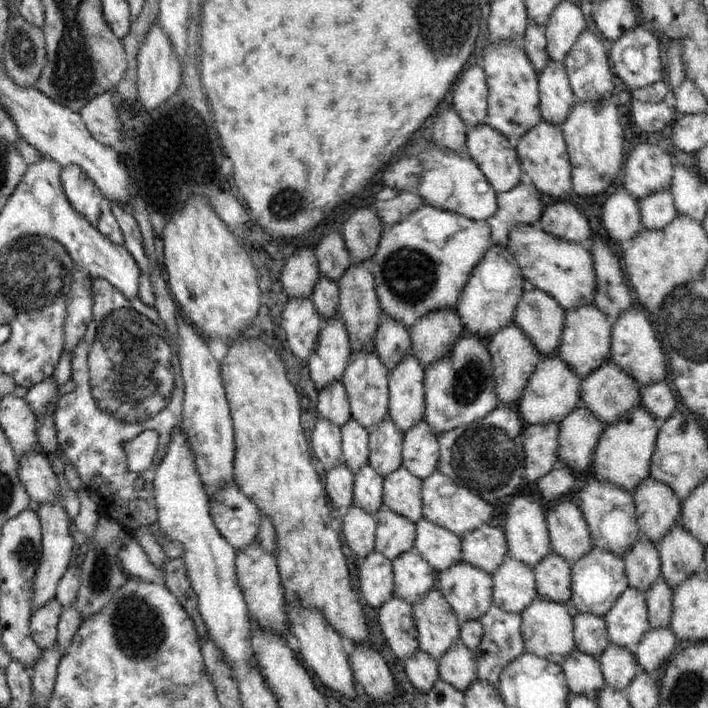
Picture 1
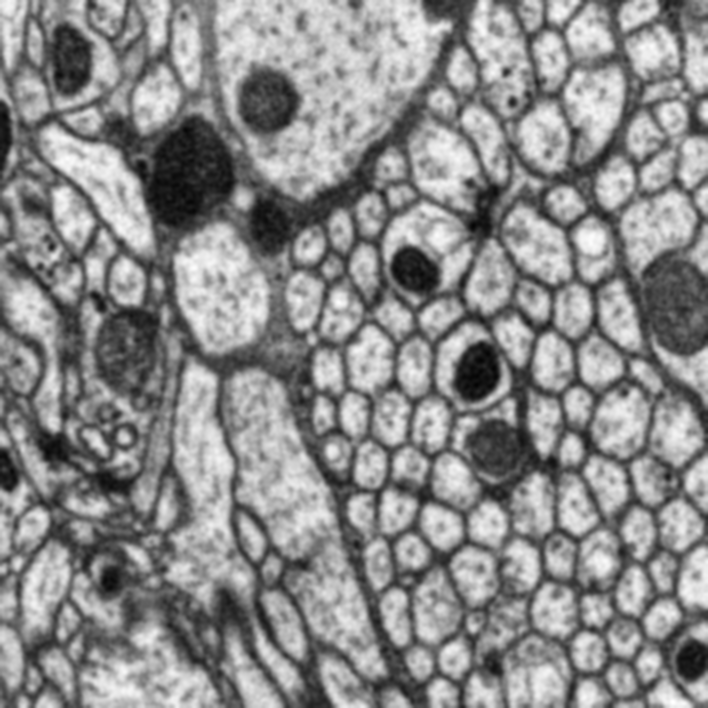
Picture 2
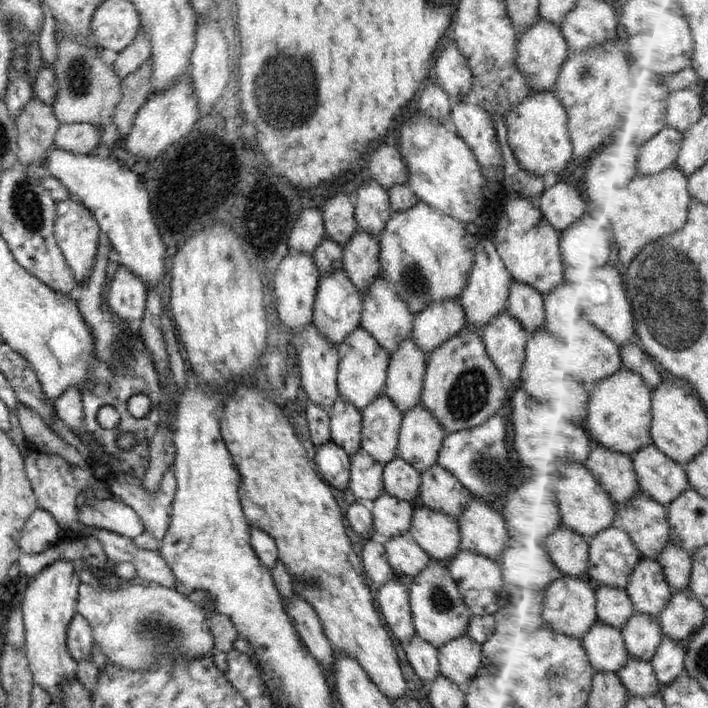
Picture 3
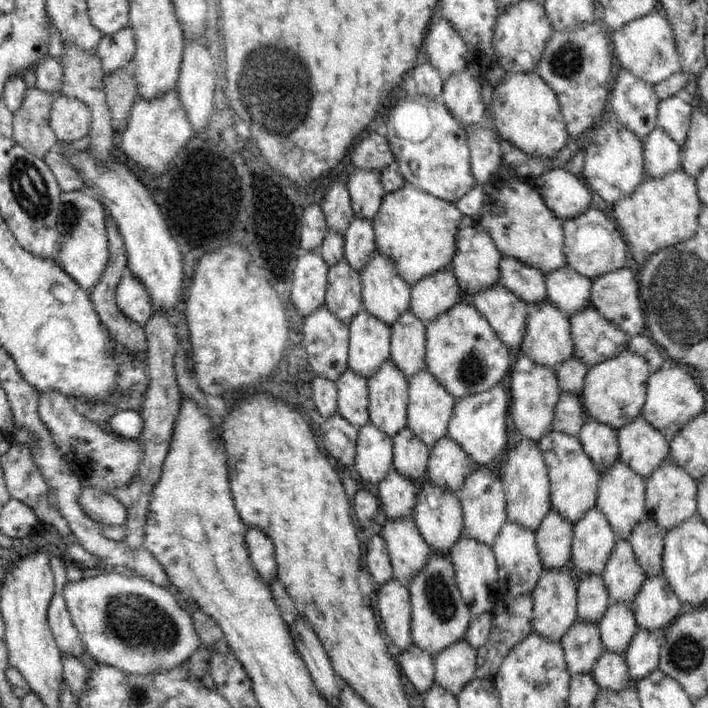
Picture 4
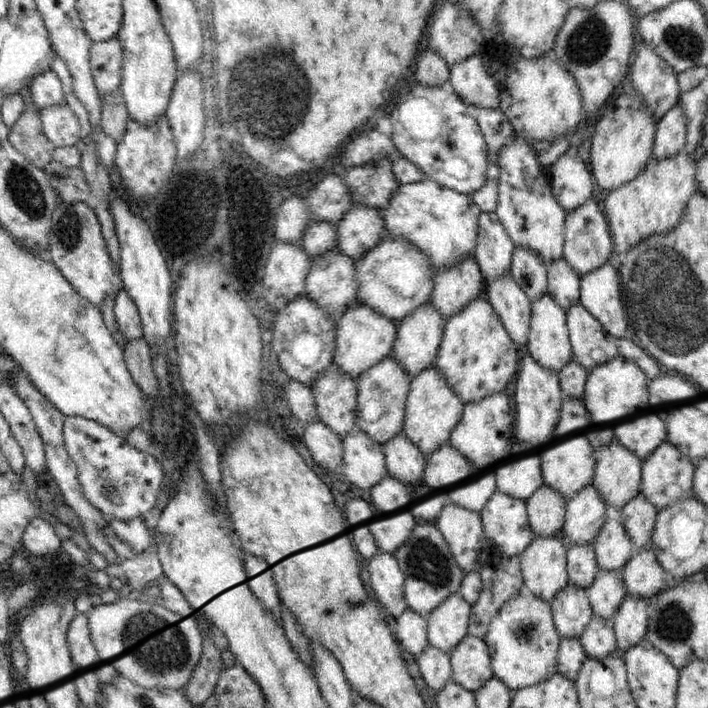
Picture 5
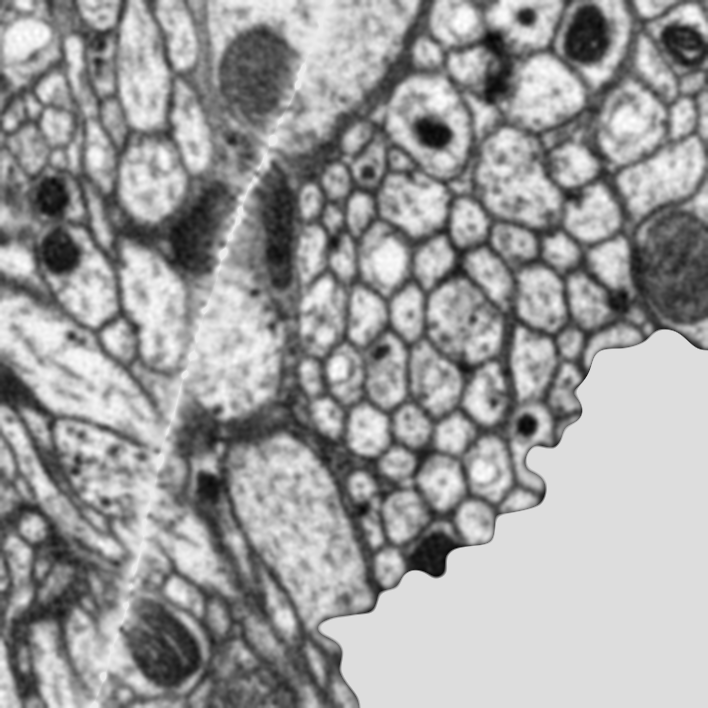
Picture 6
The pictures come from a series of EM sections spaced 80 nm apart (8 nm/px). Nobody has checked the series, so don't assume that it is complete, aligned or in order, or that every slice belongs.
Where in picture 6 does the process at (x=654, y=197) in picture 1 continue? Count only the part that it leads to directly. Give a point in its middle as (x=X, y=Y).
(x=682, y=115)

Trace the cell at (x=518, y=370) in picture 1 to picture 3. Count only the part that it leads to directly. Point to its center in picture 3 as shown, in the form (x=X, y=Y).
(x=505, y=343)

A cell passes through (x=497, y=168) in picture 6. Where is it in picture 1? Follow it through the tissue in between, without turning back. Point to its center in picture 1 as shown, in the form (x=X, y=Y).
(x=561, y=268)

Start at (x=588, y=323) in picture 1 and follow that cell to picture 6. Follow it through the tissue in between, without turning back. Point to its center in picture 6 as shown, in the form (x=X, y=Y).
(x=560, y=252)

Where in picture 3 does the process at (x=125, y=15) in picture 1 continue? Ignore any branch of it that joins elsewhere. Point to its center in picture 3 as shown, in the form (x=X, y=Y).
(x=114, y=23)

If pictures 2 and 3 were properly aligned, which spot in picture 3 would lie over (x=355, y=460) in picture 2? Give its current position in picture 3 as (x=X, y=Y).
(x=351, y=478)

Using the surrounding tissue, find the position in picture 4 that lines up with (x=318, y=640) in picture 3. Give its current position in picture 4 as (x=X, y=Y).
(x=312, y=653)

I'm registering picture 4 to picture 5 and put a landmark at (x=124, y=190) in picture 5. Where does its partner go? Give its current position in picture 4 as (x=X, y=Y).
(x=131, y=185)

